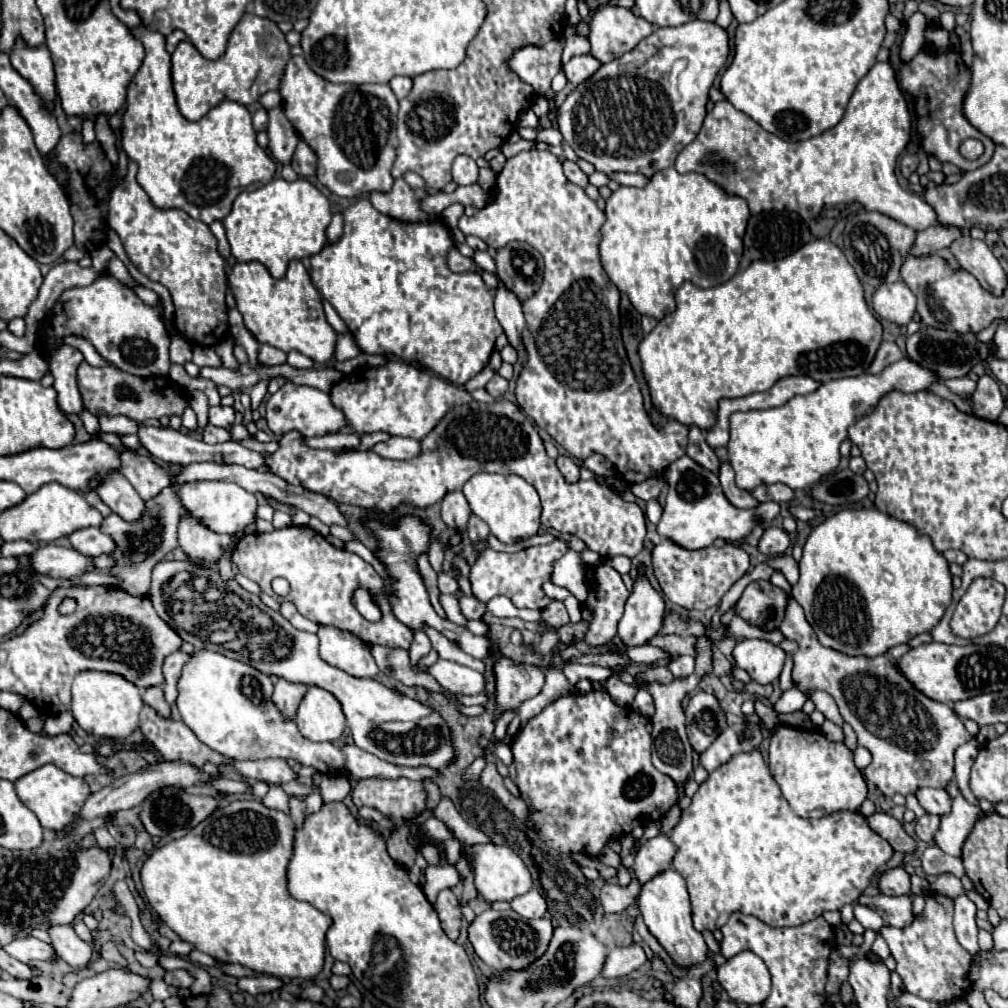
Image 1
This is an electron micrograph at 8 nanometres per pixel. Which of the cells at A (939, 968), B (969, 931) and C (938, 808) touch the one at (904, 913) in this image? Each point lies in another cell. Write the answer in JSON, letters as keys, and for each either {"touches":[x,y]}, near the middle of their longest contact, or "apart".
{"A":{"touches":[899,926]},"B":"apart","C":"apart"}

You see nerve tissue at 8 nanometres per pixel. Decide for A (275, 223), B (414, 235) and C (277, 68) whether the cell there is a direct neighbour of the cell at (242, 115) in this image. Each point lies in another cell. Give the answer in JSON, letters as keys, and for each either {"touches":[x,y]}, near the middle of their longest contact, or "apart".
{"A":{"touches":[234,199]},"B":"apart","C":{"touches":[208,111]}}

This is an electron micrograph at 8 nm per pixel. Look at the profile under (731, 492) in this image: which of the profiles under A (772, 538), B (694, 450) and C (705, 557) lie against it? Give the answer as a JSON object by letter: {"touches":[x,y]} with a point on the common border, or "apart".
{"A":"apart","B":{"touches":[719,467]},"C":"apart"}

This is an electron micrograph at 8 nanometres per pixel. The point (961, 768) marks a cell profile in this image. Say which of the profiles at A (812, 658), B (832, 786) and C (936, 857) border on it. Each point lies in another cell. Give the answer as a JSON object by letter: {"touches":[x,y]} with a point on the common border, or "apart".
{"A":{"touches":[953,756]},"B":"apart","C":"apart"}

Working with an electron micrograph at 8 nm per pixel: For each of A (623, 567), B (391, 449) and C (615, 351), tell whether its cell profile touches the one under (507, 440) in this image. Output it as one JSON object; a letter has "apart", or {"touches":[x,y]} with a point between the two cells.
{"A":{"touches":[618,555]},"B":{"touches":[397,459]},"C":{"touches":[525,413]}}

